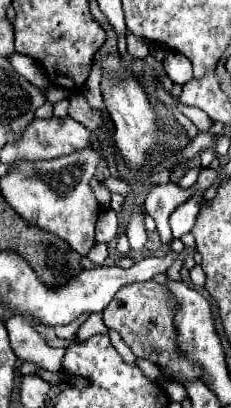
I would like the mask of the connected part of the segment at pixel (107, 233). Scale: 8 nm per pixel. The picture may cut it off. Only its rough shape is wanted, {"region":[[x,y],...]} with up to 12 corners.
{"region":[[105,210],[97,220],[95,240],[117,236],[117,216]]}

